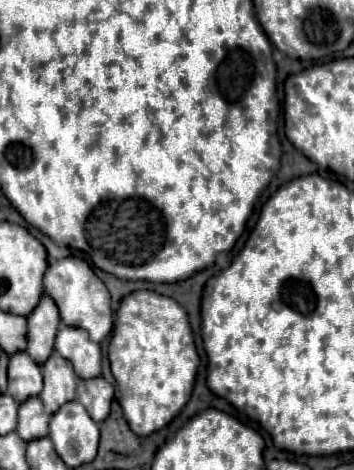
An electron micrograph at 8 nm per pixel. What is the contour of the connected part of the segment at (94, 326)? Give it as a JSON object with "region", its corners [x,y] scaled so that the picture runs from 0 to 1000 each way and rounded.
{"region":[[[184,547],[150,564],[138,564],[127,581],[127,623],[150,632],[167,653],[172,679],[184,691],[229,696],[251,709],[257,726],[291,726],[319,696],[319,662],[314,662],[314,632],[297,602],[263,581],[240,551]]]}

